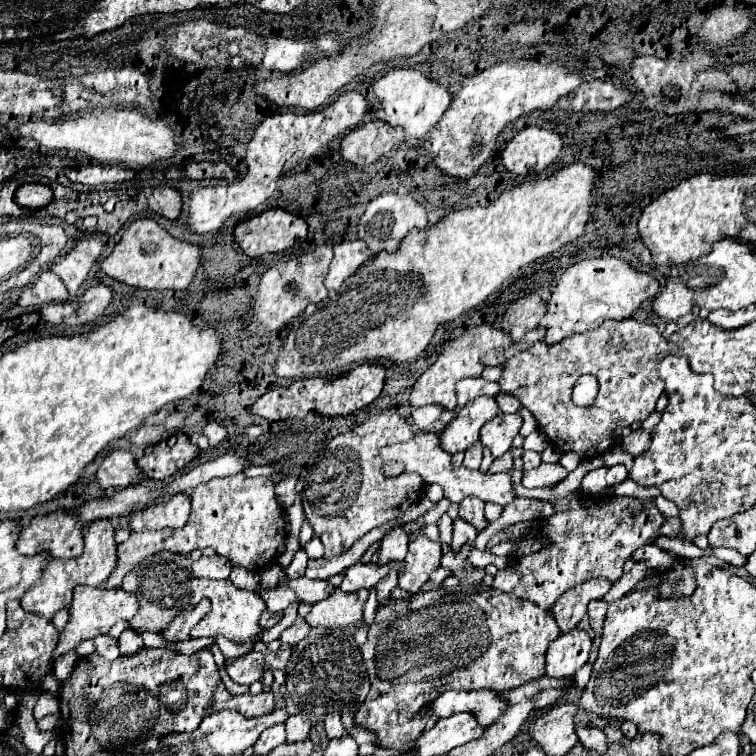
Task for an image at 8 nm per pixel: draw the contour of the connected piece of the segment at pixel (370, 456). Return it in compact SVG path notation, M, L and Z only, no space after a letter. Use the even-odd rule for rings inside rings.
M380 411L368 415L364 423L336 435L324 447L320 463L304 479L302 505L306 519L314 529L314 535L318 535L324 543L326 559L332 559L332 555L342 555L352 547L356 539L376 529L378 525L396 519L408 509L410 503L418 501L424 489L424 479L416 473L402 473L400 477L388 479L384 477L380 459L380 449L384 445L406 441L406 437L414 437L410 423L394 411ZM362 483L366 485L362 487Z

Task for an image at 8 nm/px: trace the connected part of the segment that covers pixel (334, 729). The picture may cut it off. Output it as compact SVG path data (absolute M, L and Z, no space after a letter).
M326 717L324 723L326 723L326 735L328 735L328 739L334 739L334 737L342 737L342 735L346 735L346 729L344 729L340 717Z

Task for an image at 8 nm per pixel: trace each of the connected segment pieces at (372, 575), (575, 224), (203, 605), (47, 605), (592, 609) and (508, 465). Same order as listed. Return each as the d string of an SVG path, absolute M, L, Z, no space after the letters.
M390 561L388 565L380 565L380 563L354 563L346 569L344 581L340 585L342 591L360 591L360 589L372 589L378 585L380 579L384 579L390 571L404 571L404 563L402 561Z
M574 163L552 177L522 183L520 187L504 191L486 207L468 207L448 213L430 229L410 233L396 253L382 251L372 255L340 289L330 291L324 301L308 305L294 321L282 345L274 373L286 379L304 379L324 373L324 377L336 377L340 371L344 373L354 367L352 363L360 365L378 357L388 357L392 361L416 359L428 347L438 325L480 305L520 267L576 241L590 221L594 187L596 171L590 165Z
M200 601L192 611L180 613L172 619L170 627L160 632L160 636L169 642L179 642L190 639L190 631L206 613L210 611L210 601Z
M98 519L84 527L84 553L80 557L74 557L68 561L48 559L48 565L44 567L44 573L42 573L42 581L36 587L28 589L28 593L22 597L22 609L50 619L56 611L70 607L72 589L76 585L90 585L90 587L104 585L104 581L116 569L116 563L118 563L118 553L116 553L116 541L114 541L114 525L108 519Z
M604 599L600 601L590 601L588 603L588 615L590 615L590 627L596 635L602 633L602 623L604 623L604 615L606 615L606 607L608 603Z
M504 453L502 457L494 459L494 463L490 465L488 473L496 473L496 471L510 471L512 469L512 455L510 453Z

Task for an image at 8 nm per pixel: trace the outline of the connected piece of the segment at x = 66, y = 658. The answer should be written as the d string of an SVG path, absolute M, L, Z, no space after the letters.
M72 651L66 653L66 655L60 655L60 657L56 659L56 665L54 665L54 675L56 675L56 679L58 679L58 681L64 681L64 679L72 673L74 663L76 663L76 655L74 655Z

